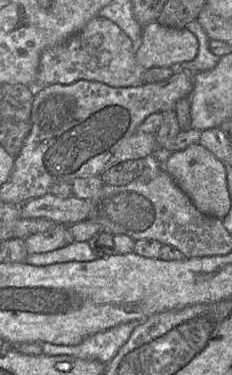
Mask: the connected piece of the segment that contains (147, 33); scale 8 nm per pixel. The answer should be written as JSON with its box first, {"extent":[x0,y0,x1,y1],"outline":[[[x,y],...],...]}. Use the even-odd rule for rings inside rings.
{"extent":[135,20,198,69],"outline":[[[157,20],[143,28],[142,44],[135,56],[145,69],[178,68],[182,63],[193,60],[197,53],[198,40],[187,28],[167,27]]]}

